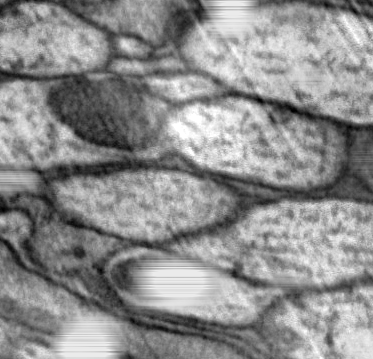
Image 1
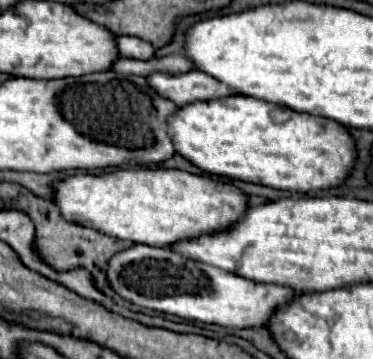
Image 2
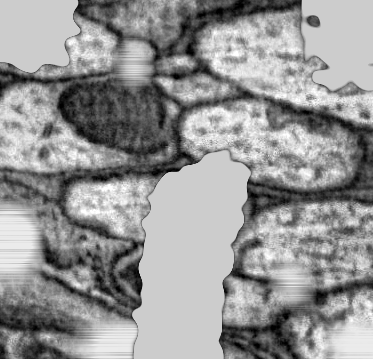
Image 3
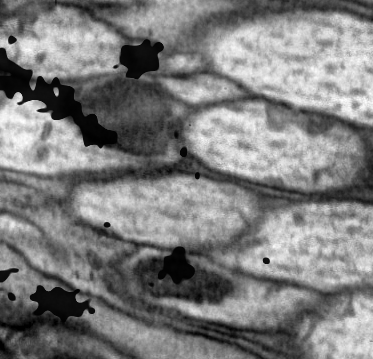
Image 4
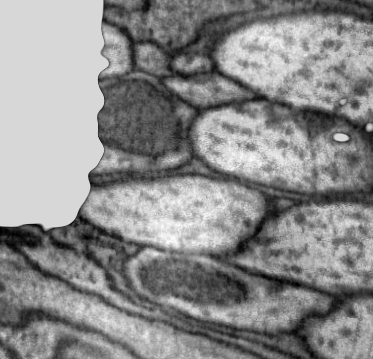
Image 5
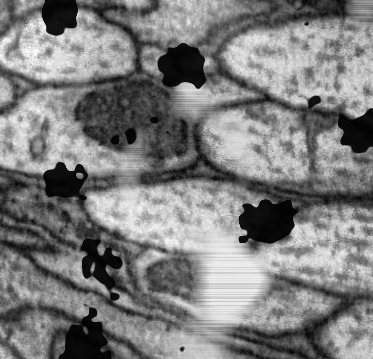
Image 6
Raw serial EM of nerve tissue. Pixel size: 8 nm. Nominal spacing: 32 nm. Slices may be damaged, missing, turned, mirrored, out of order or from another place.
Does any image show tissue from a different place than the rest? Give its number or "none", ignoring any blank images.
none

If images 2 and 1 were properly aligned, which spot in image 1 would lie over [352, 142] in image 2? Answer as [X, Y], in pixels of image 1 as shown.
[352, 142]

